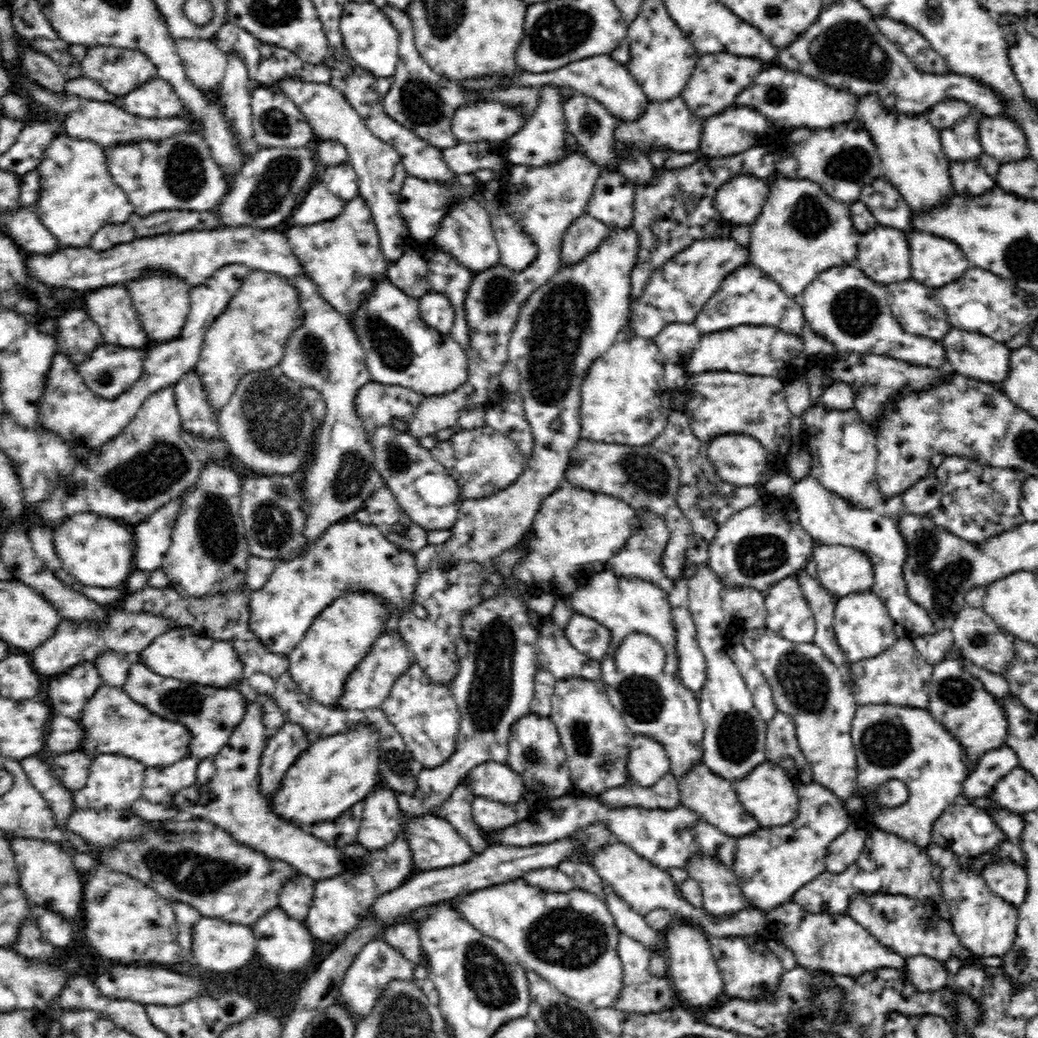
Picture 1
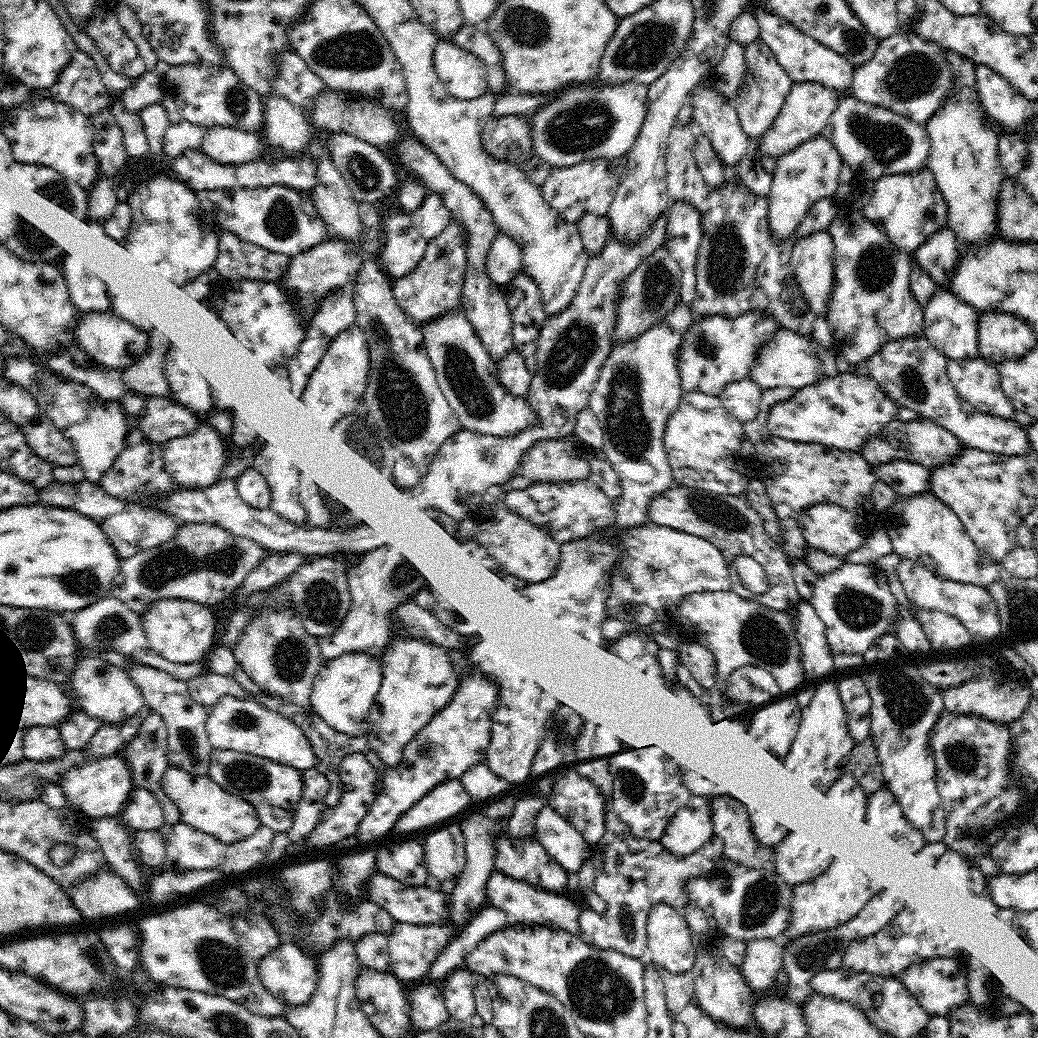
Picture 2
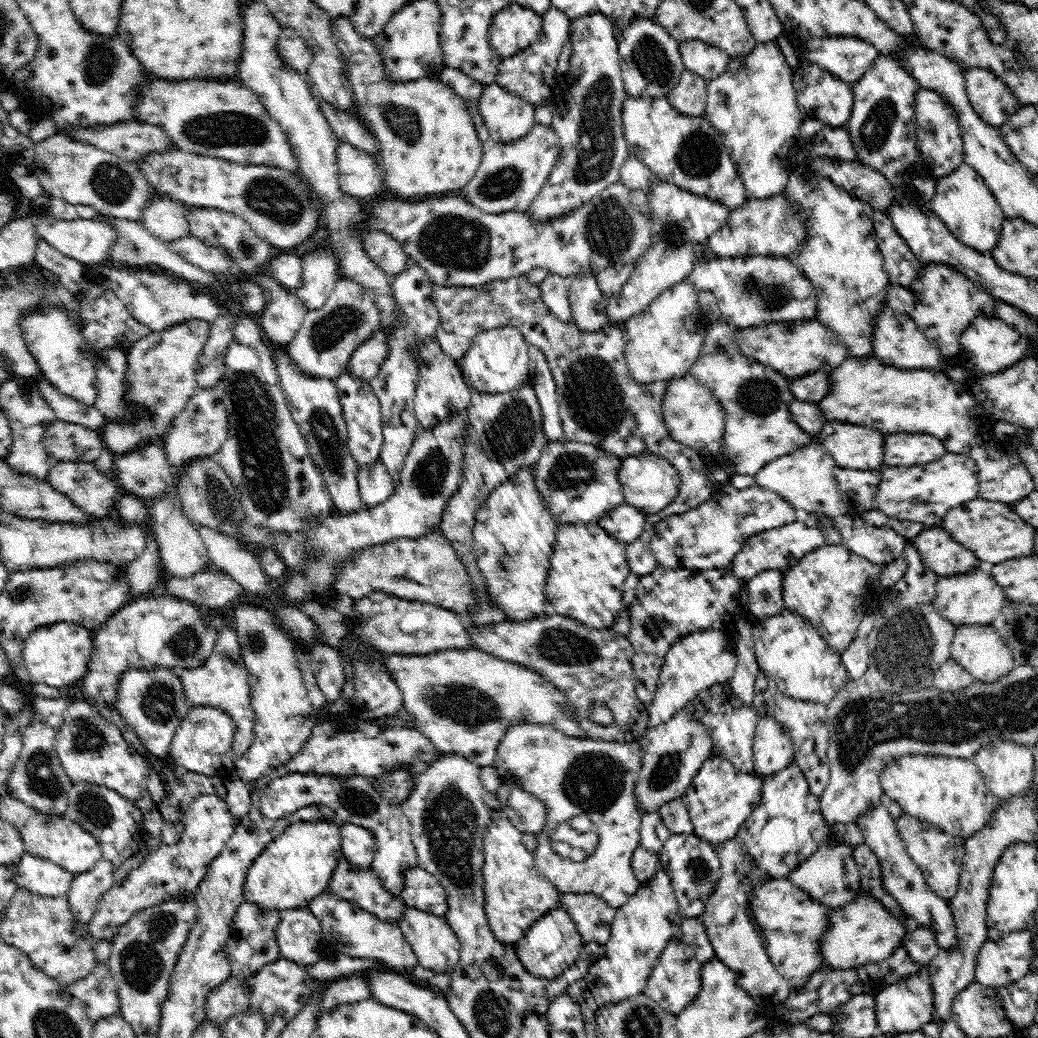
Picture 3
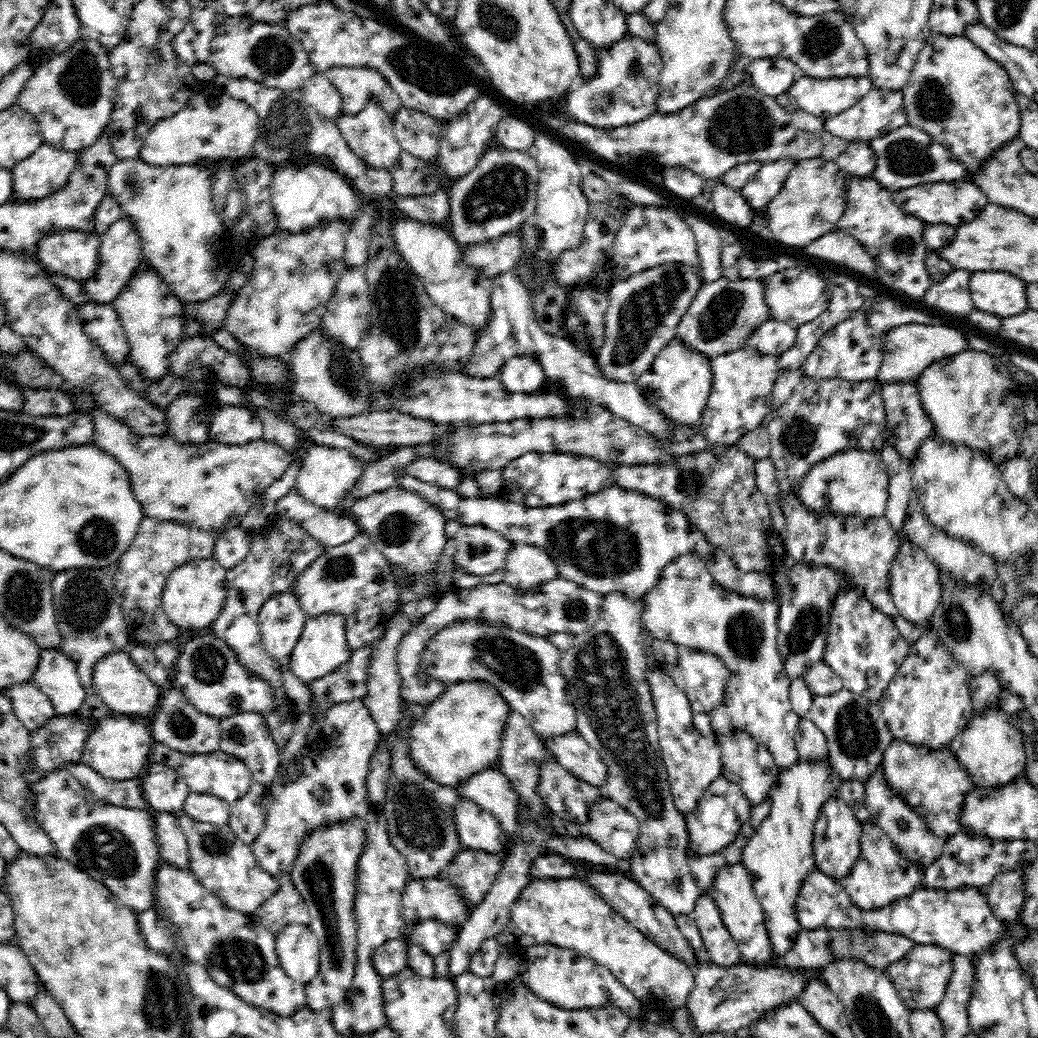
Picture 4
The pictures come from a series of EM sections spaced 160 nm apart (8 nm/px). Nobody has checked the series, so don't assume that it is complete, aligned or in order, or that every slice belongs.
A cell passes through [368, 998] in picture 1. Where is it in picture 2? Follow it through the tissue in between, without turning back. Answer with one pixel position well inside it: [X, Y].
[427, 1005]

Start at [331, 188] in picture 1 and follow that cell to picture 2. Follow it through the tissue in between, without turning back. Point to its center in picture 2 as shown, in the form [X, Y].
[431, 219]

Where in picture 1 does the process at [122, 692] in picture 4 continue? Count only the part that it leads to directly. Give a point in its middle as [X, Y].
[22, 617]

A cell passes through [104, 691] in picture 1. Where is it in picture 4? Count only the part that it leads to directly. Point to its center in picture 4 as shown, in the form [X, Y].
[220, 775]

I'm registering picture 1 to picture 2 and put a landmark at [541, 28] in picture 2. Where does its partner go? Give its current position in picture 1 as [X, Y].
[444, 6]

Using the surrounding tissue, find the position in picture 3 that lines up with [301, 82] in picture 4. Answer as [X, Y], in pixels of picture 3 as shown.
[141, 211]

